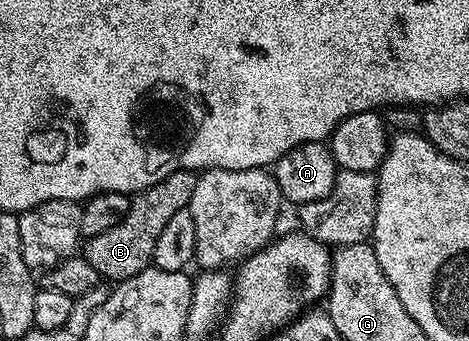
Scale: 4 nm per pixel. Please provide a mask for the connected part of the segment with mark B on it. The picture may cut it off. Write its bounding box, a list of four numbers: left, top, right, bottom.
[83,169,198,283]

